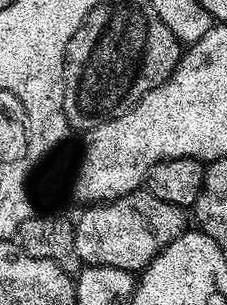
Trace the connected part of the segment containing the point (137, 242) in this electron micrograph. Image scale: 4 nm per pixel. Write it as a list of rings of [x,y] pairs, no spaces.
[[[137,190],[117,200],[94,204],[83,211],[74,220],[74,246],[81,265],[94,268],[117,268],[139,273],[186,230],[185,209],[170,206],[170,202],[154,198],[154,194],[147,190]]]

